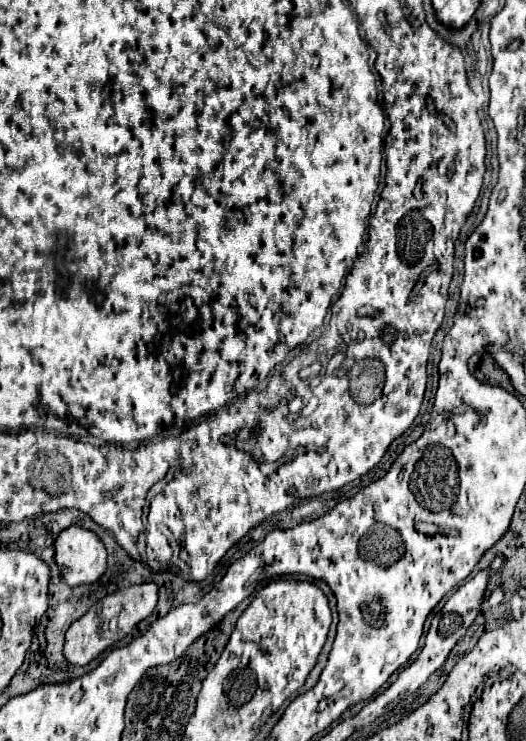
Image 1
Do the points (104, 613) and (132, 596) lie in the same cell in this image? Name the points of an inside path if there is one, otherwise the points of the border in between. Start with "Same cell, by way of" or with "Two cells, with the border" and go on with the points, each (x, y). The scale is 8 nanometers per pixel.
Same cell, by way of (108, 612), (117, 602)

